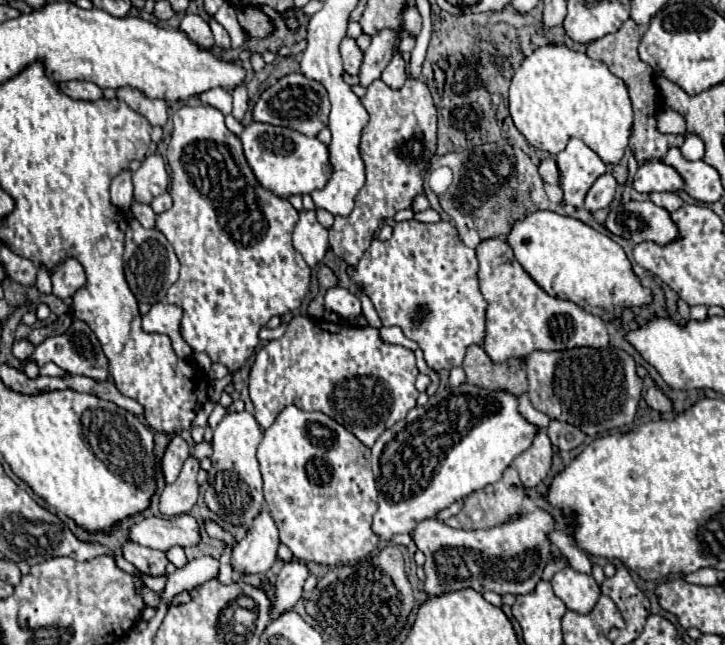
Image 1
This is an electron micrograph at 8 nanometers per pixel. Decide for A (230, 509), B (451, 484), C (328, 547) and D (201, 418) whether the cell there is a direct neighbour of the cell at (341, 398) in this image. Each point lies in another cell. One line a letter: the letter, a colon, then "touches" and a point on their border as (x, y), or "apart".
A: touches (257, 422)
B: touches (393, 425)
C: touches (325, 414)
D: apart

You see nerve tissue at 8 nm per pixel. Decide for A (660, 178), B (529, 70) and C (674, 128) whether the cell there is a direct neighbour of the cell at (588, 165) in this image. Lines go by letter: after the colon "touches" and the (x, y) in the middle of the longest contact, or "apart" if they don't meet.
A: apart
B: touches (587, 146)
C: apart

